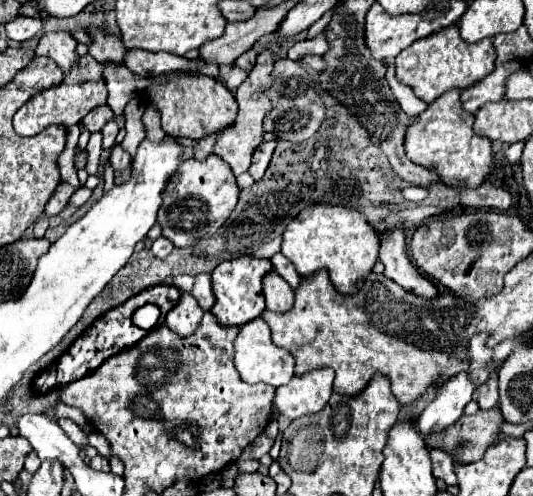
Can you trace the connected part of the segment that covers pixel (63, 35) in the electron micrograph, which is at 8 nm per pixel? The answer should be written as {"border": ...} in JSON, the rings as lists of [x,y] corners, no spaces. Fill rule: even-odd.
{"border":[[[43,32],[41,48],[37,48],[37,54],[53,58],[63,72],[69,72],[69,66],[73,66],[73,62],[79,58],[75,46],[75,38],[67,32]]]}

